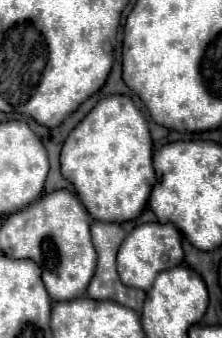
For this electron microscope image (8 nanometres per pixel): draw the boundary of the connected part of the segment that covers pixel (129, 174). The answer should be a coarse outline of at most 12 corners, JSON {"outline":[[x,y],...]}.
{"outline":[[106,96],[66,138],[62,176],[94,220],[140,216],[148,122]]}

